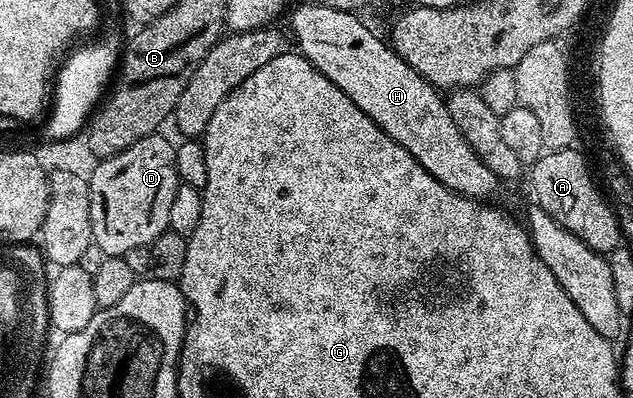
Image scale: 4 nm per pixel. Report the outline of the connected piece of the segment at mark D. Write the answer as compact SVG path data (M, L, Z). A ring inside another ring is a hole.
M160 135L138 138L138 142L126 146L126 150L103 157L92 176L88 178L92 243L102 246L105 256L124 256L126 250L135 250L138 246L150 246L163 232L169 231L170 205L178 183L176 149L173 141L170 142Z

